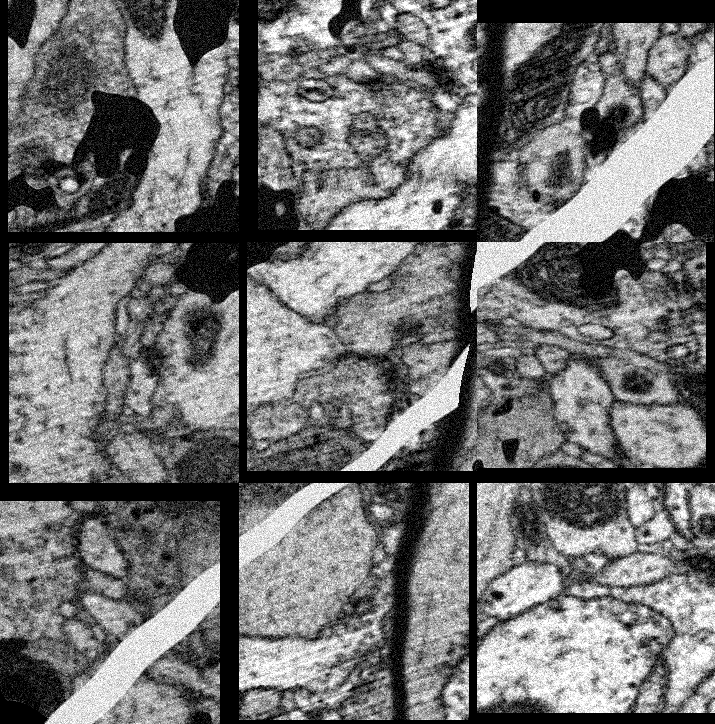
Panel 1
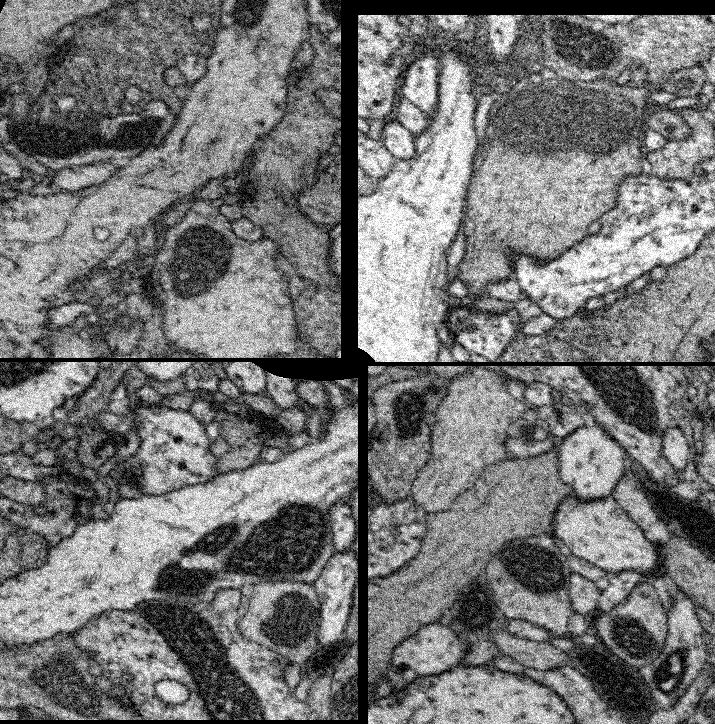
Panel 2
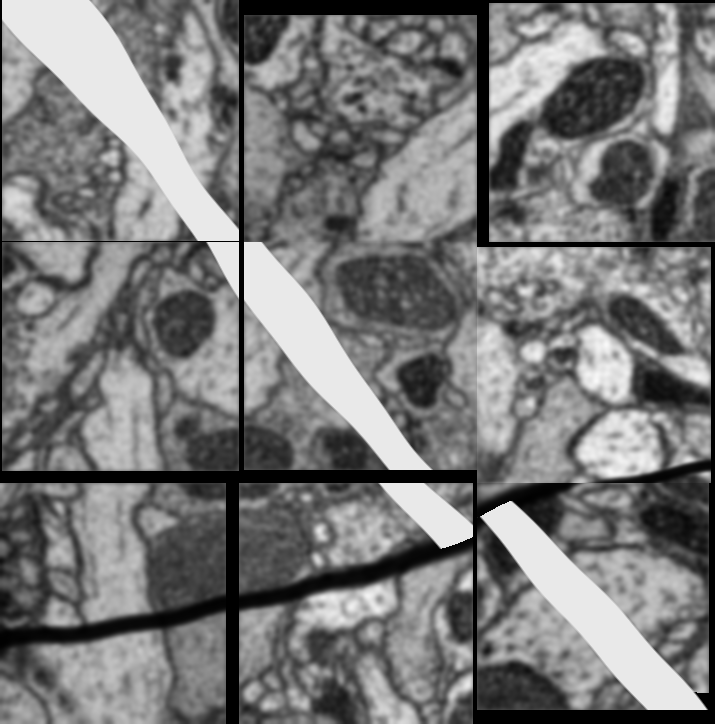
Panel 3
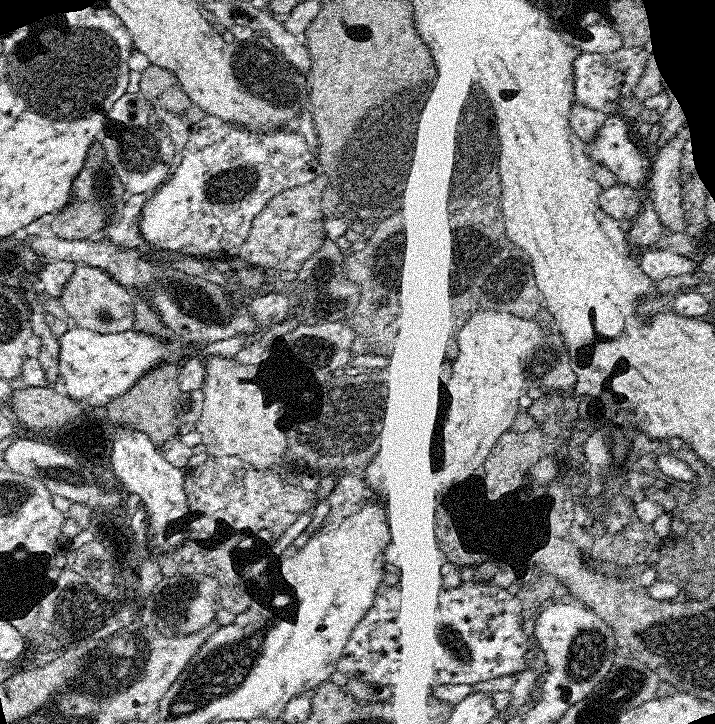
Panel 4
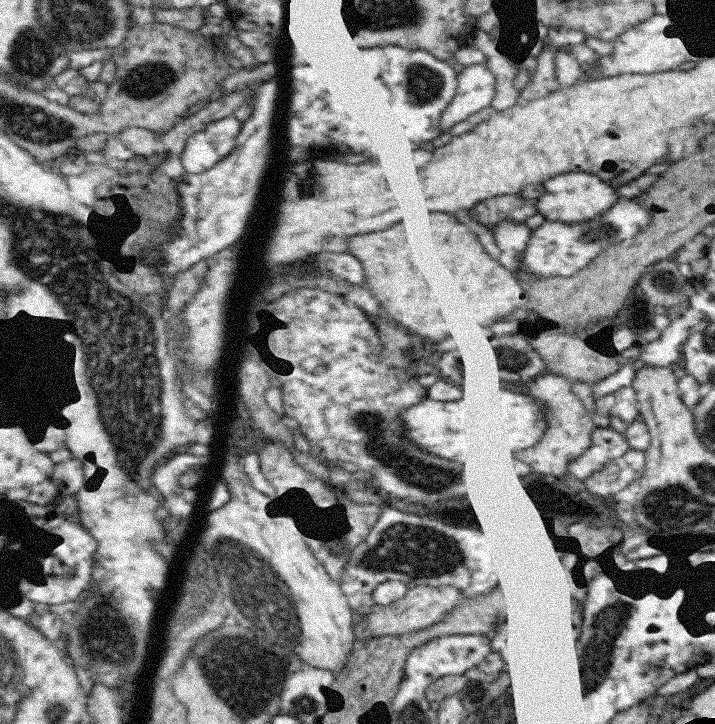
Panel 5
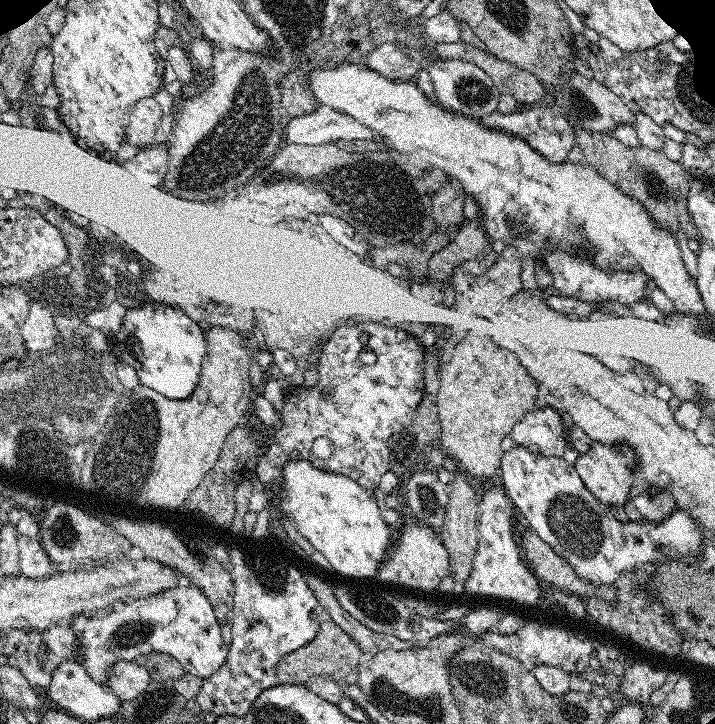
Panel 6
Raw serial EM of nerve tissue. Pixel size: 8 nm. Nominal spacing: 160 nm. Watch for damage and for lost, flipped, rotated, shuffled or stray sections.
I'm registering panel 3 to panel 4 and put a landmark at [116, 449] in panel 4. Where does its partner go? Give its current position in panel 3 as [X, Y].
[621, 361]

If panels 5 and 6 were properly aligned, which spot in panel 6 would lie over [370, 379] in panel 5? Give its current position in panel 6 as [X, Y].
[366, 445]

